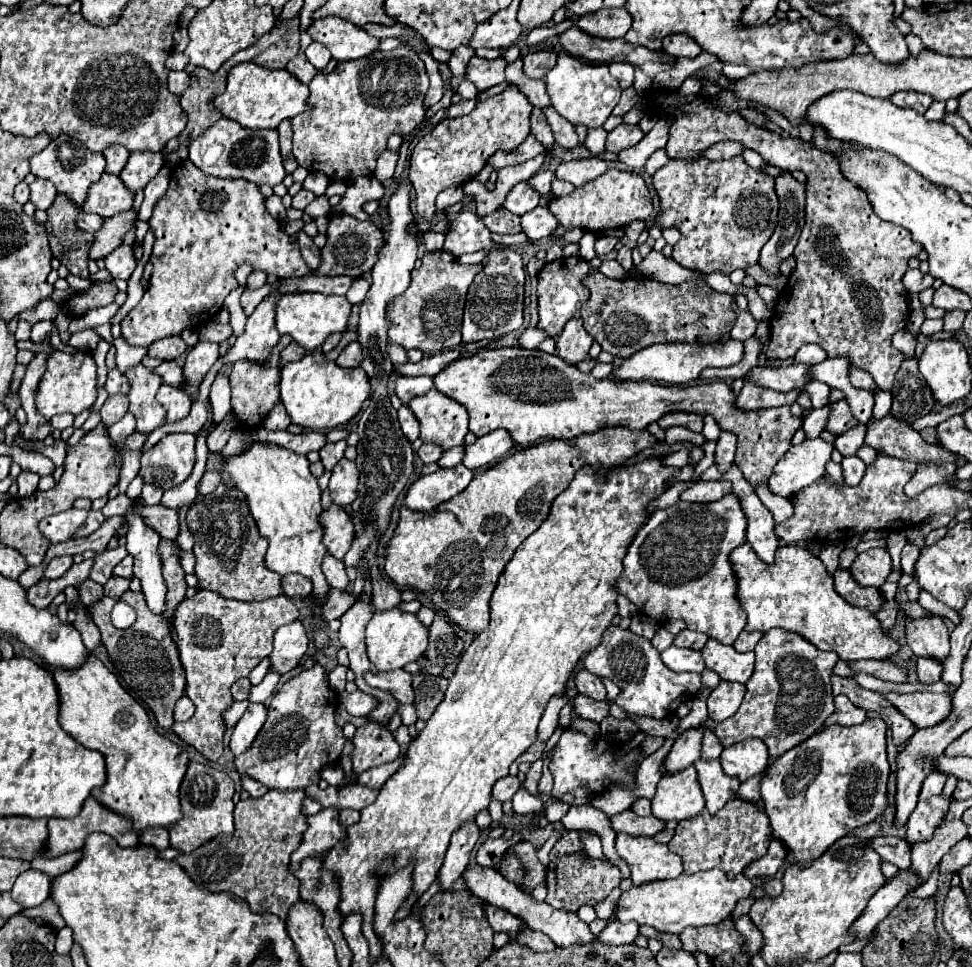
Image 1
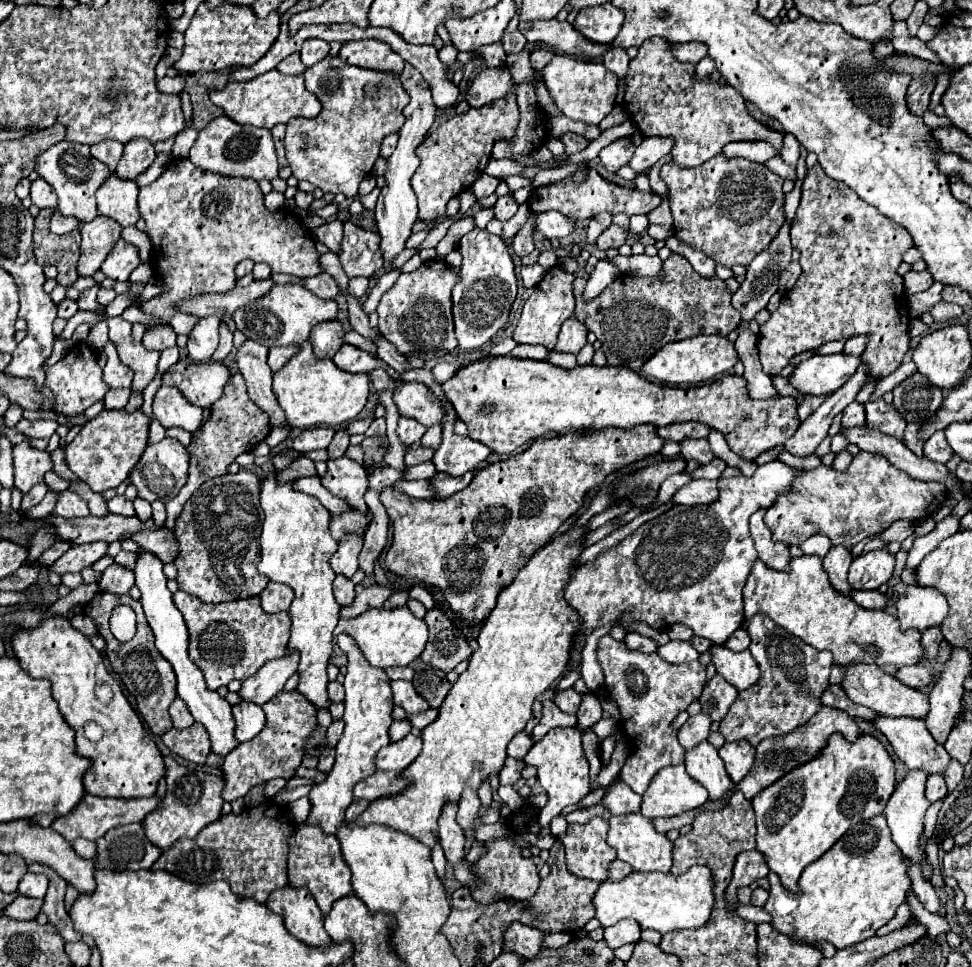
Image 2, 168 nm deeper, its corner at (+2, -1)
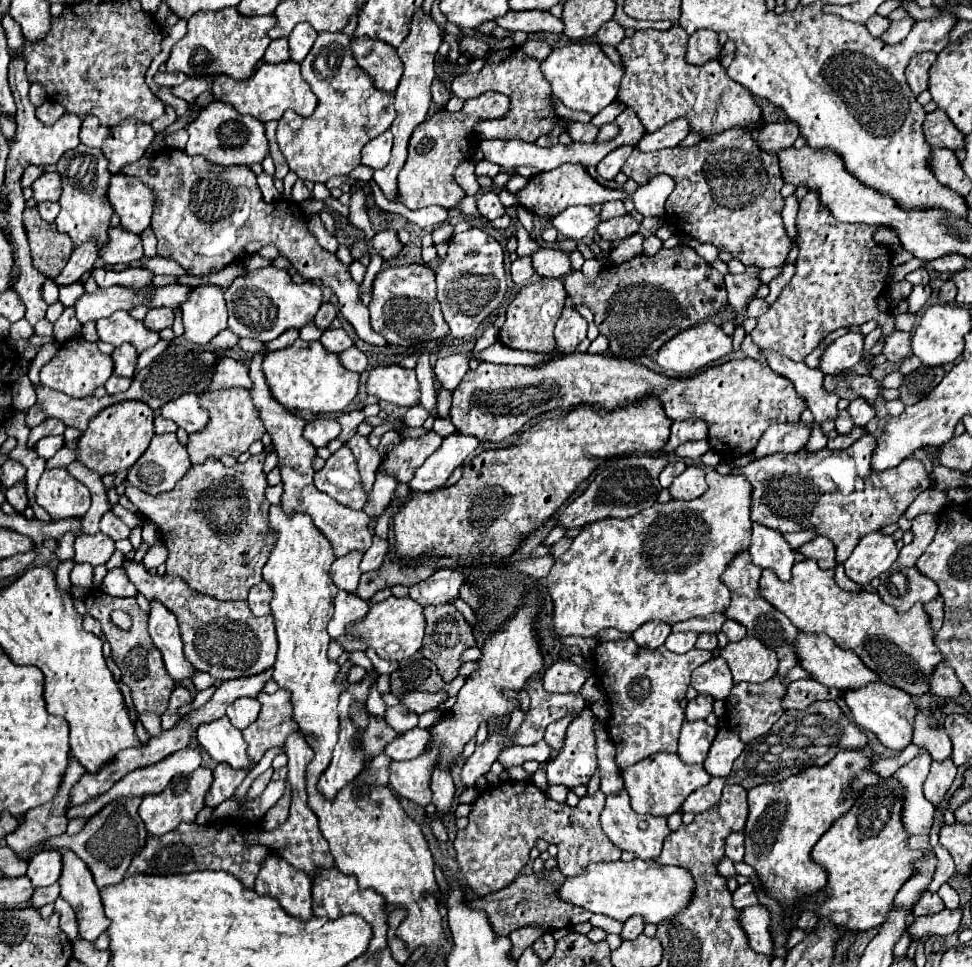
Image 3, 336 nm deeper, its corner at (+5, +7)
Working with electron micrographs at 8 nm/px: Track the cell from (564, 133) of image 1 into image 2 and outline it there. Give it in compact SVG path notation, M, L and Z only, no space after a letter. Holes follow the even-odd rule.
M572 132L564 134L564 136L562 136L562 142L564 142L564 146L566 146L566 152L568 152L568 154L580 152L580 150L584 150L584 148L590 144L584 136L578 136L578 134L572 134Z

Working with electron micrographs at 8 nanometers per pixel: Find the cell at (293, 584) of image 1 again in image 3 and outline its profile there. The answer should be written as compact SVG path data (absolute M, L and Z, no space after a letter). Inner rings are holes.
M265 580L249 590L247 602L249 602L249 608L255 616L267 616L269 614L269 600L273 598L271 594L273 594L273 588L269 588L269 584L265 584Z

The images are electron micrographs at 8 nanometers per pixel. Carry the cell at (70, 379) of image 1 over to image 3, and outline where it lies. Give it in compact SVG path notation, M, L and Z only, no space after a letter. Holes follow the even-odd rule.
M77 336L59 346L57 356L41 368L39 378L41 378L41 384L53 390L61 390L63 394L73 398L85 398L85 396L91 396L97 386L103 386L111 378L111 374L113 374L111 356L101 354L95 342L87 342L83 336Z

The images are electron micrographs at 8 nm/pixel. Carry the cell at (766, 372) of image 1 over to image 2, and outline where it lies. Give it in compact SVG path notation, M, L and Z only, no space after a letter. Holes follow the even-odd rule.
M844 352L830 356L812 356L798 364L792 376L788 376L790 386L800 394L832 394L848 382L848 376L856 372L860 358L848 356Z

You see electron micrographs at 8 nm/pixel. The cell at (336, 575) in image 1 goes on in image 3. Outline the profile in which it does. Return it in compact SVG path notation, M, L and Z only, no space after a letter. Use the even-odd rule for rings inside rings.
M339 590L335 596L335 614L329 622L329 636L337 638L345 634L345 628L351 622L361 620L369 610L369 602L361 600L357 594L349 594L345 590Z

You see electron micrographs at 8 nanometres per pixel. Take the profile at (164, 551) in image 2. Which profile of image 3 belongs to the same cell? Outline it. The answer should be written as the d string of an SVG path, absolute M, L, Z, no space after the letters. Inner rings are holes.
M111 510L105 512L101 516L101 522L99 522L99 530L107 536L111 536L113 540L121 540L121 538L129 538L129 526L119 518L115 516Z

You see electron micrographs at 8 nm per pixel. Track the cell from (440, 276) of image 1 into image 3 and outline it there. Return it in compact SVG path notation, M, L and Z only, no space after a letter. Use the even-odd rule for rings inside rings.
M409 264L381 270L373 282L371 292L371 328L377 334L385 336L389 344L405 348L447 336L449 326L445 324L441 304L435 296L435 286L435 270L425 264Z

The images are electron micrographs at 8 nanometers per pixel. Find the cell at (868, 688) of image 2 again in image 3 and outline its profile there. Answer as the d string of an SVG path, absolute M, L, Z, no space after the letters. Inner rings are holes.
M799 632L797 638L797 656L801 660L801 666L813 674L815 680L819 680L825 686L831 688L839 688L839 690L849 690L849 688L863 688L865 684L871 682L881 682L881 678L863 664L863 660L851 652L851 650L843 650L839 648L829 636L815 636L815 634L805 634Z

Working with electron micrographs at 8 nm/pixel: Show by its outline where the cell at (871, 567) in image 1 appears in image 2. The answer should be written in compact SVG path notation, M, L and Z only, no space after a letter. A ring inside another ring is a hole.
M872 550L858 556L848 570L848 582L852 588L876 590L880 584L888 582L894 572L896 556L888 550Z

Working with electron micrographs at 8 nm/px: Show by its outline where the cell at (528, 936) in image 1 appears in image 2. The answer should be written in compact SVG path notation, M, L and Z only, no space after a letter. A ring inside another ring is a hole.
M556 932L556 934L546 934L546 940L544 940L544 946L548 948L560 948L564 944L568 944L572 940L570 934L564 934L564 932Z

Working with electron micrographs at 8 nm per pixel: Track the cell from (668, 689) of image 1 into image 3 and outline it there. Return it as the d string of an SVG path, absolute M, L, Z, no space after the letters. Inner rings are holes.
M631 638L601 642L595 652L595 674L611 702L611 718L607 722L613 744L627 752L617 752L617 766L625 770L658 752L677 753L679 732L685 712L679 702L685 698L689 678L695 668L711 660L707 650L689 650L687 654L673 654L665 646L657 650L641 648Z

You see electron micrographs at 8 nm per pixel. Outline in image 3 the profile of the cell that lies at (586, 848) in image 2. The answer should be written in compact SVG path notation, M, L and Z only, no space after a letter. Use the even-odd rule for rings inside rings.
M509 780L497 788L489 788L473 802L469 826L459 830L453 842L463 880L477 896L493 894L509 886L529 862L529 852L538 839L558 847L556 859L565 876L579 876L589 864L619 860L621 850L615 848L613 854L613 842L599 826L603 806L605 794L601 790L595 796L583 796L575 808L569 808L547 798L531 782Z

